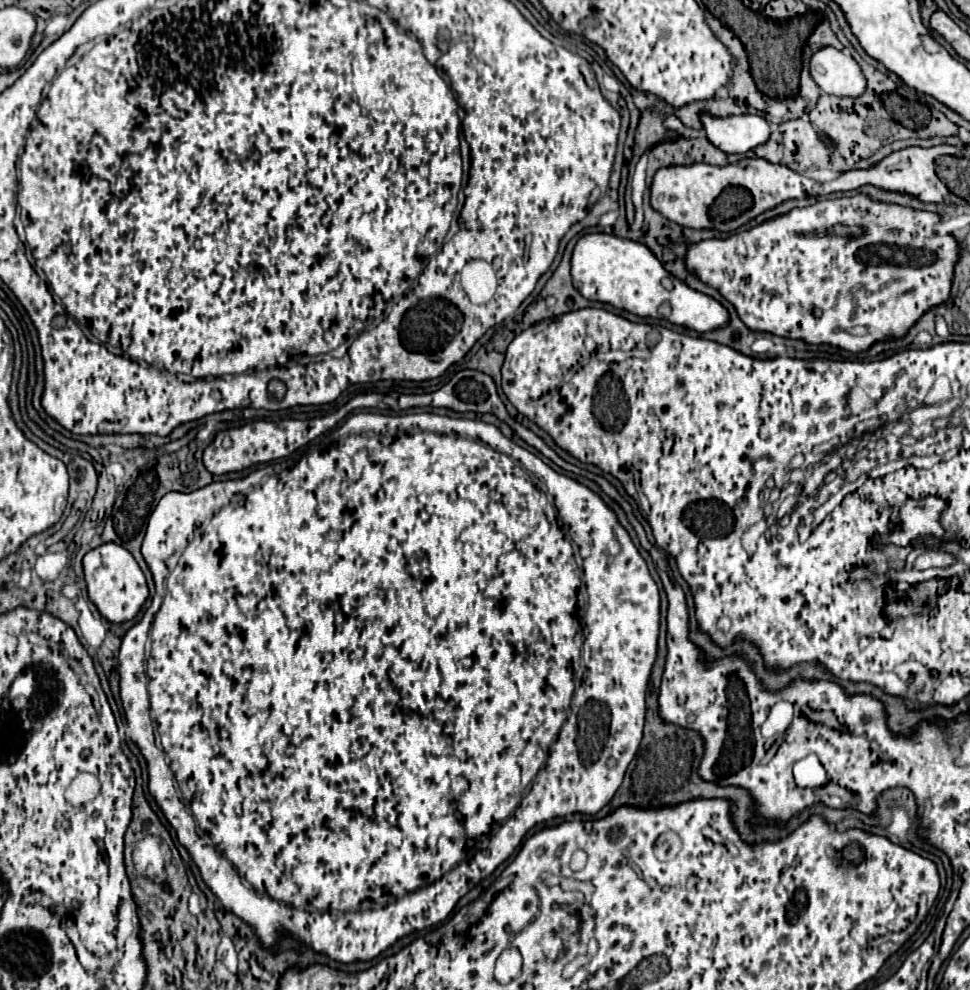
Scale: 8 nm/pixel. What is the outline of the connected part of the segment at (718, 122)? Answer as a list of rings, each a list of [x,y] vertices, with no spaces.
[[[700,112],[700,122],[708,140],[726,154],[746,154],[770,138],[770,126],[764,118],[758,118],[758,114],[720,118]]]

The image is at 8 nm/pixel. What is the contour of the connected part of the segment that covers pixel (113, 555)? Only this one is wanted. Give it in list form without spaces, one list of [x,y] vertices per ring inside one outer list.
[[[106,542],[106,544],[100,544],[98,548],[90,550],[82,562],[84,562],[88,596],[96,604],[100,614],[108,622],[126,622],[126,620],[134,618],[148,598],[146,576],[140,570],[134,556],[126,548],[122,548],[114,542]]]

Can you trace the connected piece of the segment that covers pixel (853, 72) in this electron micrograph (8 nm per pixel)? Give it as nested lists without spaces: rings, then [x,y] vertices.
[[[822,46],[812,54],[810,76],[820,90],[834,96],[858,96],[866,88],[856,60],[832,46]]]

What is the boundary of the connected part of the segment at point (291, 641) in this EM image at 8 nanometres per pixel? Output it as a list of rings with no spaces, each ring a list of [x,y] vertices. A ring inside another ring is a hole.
[[[354,414],[350,416],[332,436],[332,442],[320,444],[314,452],[308,456],[290,462],[290,460],[276,460],[264,468],[258,468],[250,472],[246,478],[236,480],[224,480],[224,482],[212,482],[200,490],[194,492],[168,492],[162,496],[158,506],[154,508],[148,528],[146,528],[144,542],[142,542],[142,556],[154,576],[156,582],[156,596],[162,596],[162,604],[154,610],[146,610],[142,620],[134,624],[122,638],[120,646],[120,698],[124,712],[126,712],[126,724],[130,738],[138,744],[140,752],[144,754],[148,762],[148,790],[162,808],[166,820],[176,830],[178,842],[188,850],[192,860],[196,862],[202,880],[206,886],[220,898],[222,906],[236,916],[240,916],[246,924],[254,926],[258,938],[266,942],[266,946],[274,946],[276,942],[276,930],[284,928],[290,934],[298,936],[302,942],[310,944],[316,952],[324,952],[328,958],[338,962],[354,962],[354,960],[372,960],[380,952],[384,952],[388,946],[392,946],[398,938],[414,932],[424,930],[430,926],[436,926],[448,918],[448,914],[454,910],[456,902],[482,878],[490,876],[502,862],[506,862],[514,850],[520,846],[524,834],[536,826],[538,822],[546,822],[554,816],[566,816],[566,814],[596,814],[600,808],[604,808],[614,792],[620,788],[626,768],[632,762],[634,754],[638,752],[640,740],[642,740],[642,728],[644,728],[644,714],[646,714],[646,688],[648,680],[656,662],[658,652],[658,636],[660,636],[660,590],[654,582],[654,578],[648,572],[648,566],[644,558],[640,556],[638,548],[630,540],[628,532],[618,522],[618,516],[614,510],[588,486],[576,482],[574,478],[568,478],[556,470],[552,470],[548,464],[544,464],[536,454],[528,452],[526,448],[514,444],[510,438],[506,438],[496,426],[486,424],[481,420],[466,418],[450,418],[450,416],[438,416],[438,414],[398,414],[398,416],[384,416],[384,414]],[[572,542],[578,546],[578,552],[582,556],[582,582],[568,582],[570,574],[570,562],[574,558]],[[472,608],[478,608],[478,614],[472,616]],[[150,640],[150,654],[146,658],[146,642]],[[152,724],[158,724],[158,732],[162,738],[162,748],[158,750],[154,744],[154,728]]]

